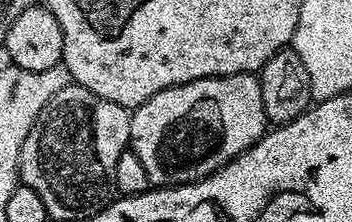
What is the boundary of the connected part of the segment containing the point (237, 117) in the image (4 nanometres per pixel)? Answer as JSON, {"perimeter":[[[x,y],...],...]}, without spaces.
{"perimeter":[[[258,74],[222,75],[170,87],[134,108],[131,111],[129,150],[137,153],[138,160],[149,176],[151,187],[180,187],[209,177],[214,171],[236,159],[242,151],[248,151],[268,127]]]}

